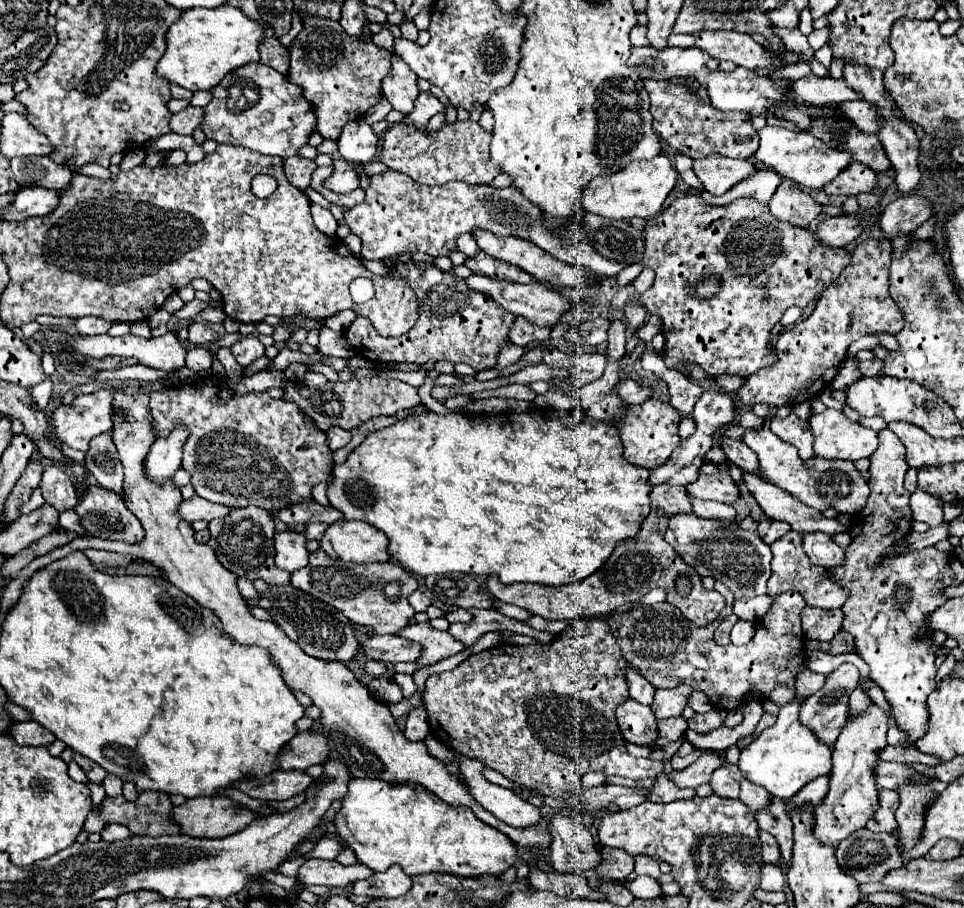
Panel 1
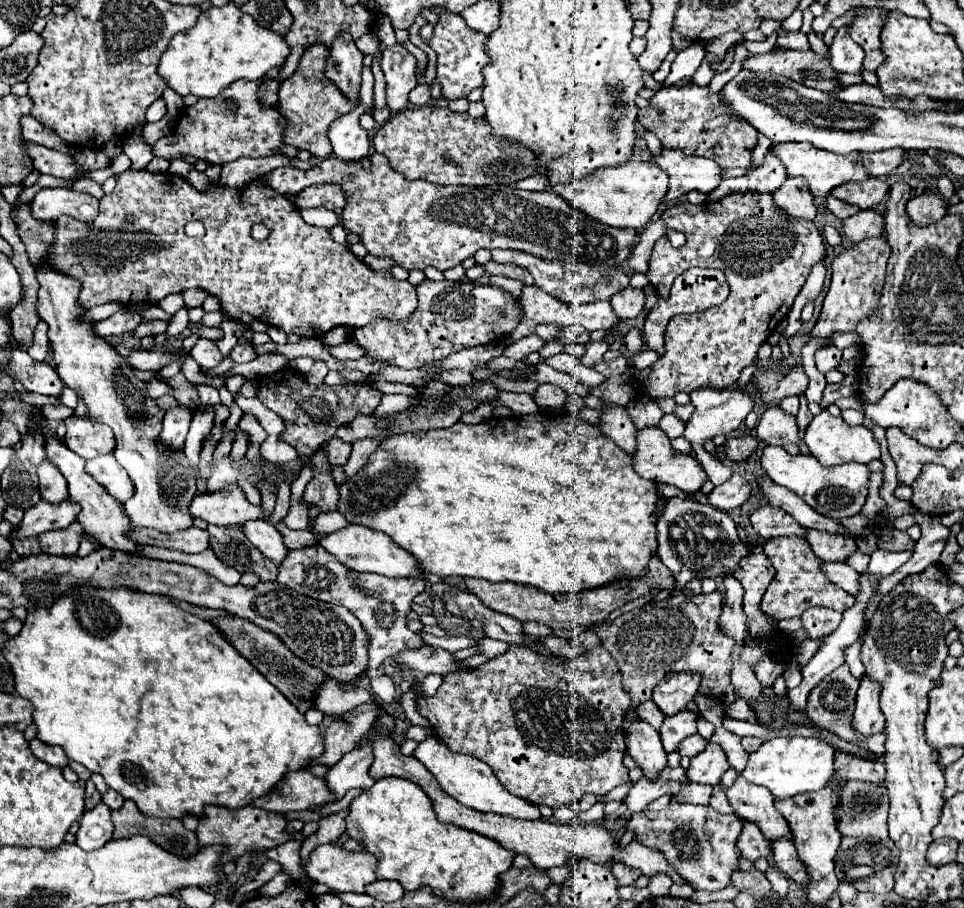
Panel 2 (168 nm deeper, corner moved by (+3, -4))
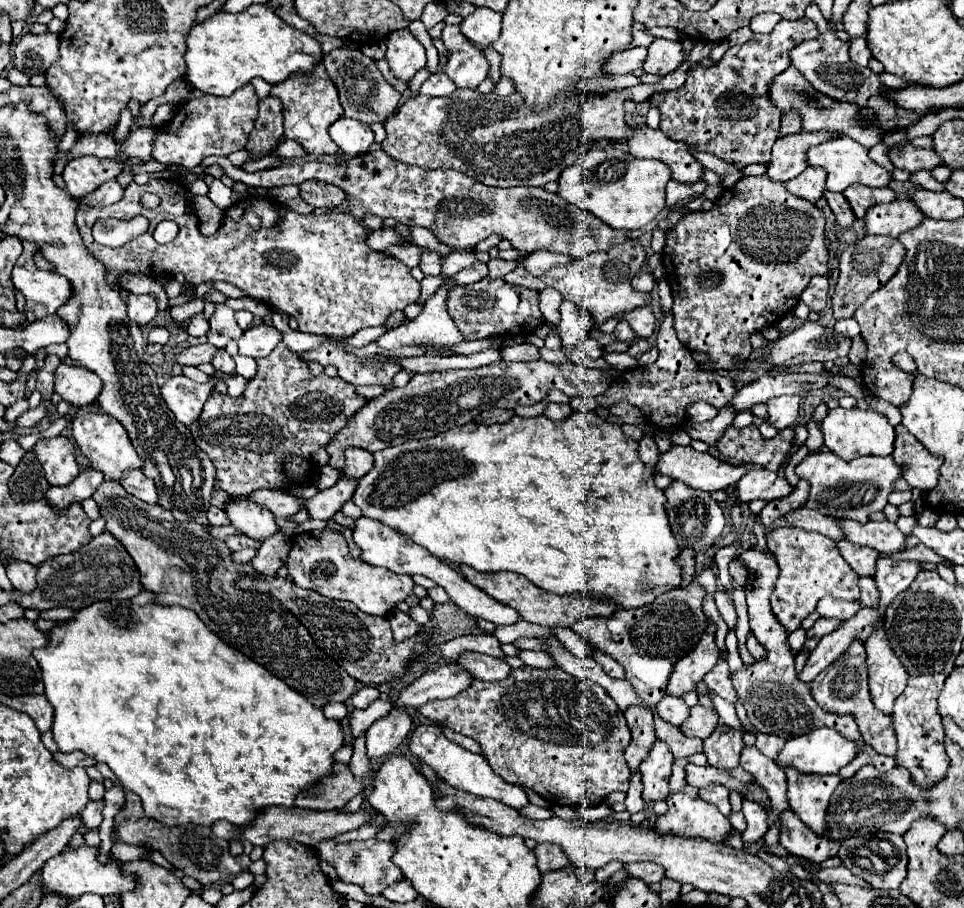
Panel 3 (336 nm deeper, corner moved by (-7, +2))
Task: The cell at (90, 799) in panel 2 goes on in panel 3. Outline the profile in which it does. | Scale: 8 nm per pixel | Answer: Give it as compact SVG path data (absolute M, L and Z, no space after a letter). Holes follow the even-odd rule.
M89 802L83 808L81 818L83 818L83 824L87 830L95 830L101 824L101 810L103 810L103 802Z

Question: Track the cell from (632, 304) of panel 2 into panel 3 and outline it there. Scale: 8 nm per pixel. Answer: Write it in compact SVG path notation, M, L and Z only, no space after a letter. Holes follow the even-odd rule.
M643 270L643 272L637 272L635 280L631 280L631 286L633 286L635 290L639 290L639 292L651 292L653 286L655 286L655 278L653 278L651 272Z

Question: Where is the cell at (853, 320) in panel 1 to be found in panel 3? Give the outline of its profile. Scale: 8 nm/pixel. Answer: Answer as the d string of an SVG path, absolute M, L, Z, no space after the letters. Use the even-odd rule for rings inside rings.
M865 236L863 240L853 242L843 250L839 256L839 280L833 292L833 316L835 320L851 318L855 310L883 284L889 282L889 278L897 272L899 264L905 258L905 248L897 238L891 236Z

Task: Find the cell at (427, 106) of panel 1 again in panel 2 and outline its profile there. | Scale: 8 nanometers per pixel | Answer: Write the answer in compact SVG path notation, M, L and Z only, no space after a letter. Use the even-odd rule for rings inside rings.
M423 82L423 84L419 84L411 94L409 94L409 102L413 104L413 106L425 106L427 102L431 100L431 92L429 92L429 86Z

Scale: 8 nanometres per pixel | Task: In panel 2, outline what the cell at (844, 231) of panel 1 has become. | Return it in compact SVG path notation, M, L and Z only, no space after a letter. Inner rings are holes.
M859 210L855 216L843 220L843 236L851 242L879 236L883 232L883 218L875 210Z

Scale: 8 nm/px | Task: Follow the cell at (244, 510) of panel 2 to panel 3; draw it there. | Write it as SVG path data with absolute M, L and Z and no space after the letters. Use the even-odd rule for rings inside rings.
M259 490L259 492L253 492L249 498L255 500L257 504L269 508L279 518L297 514L305 504L305 498L297 498L285 490Z

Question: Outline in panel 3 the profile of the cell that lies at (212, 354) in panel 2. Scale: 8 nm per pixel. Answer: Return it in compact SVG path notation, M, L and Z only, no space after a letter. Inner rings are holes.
M221 348L221 350L213 356L211 364L213 364L215 370L221 370L221 372L225 372L225 374L233 374L233 372L235 372L235 362L233 362L233 358L229 356L229 352L227 352L225 348Z

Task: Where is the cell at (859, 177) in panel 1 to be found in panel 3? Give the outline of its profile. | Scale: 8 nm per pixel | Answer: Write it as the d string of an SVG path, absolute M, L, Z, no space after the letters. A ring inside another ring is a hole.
M849 186L845 192L845 198L855 214L855 218L863 218L865 212L883 202L893 202L895 192L891 188L867 188L867 186Z

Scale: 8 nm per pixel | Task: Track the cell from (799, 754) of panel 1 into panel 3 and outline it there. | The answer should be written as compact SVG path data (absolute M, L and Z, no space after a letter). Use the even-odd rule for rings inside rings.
M823 727L787 740L777 756L779 766L793 766L809 774L837 774L843 766L817 766L811 762L851 762L857 756L857 744L845 740L836 730Z

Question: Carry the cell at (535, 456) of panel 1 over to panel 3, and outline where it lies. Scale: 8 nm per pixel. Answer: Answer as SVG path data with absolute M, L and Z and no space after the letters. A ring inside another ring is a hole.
M573 412L569 418L557 422L545 418L543 414L535 418L513 416L505 424L491 426L469 422L465 426L451 428L429 440L409 440L403 442L401 446L391 446L387 450L375 452L375 468L359 480L353 500L363 510L363 516L395 528L397 532L411 538L415 544L425 546L431 554L435 554L445 562L457 566L467 564L479 572L499 572L499 570L517 572L527 580L531 580L535 586L559 596L585 594L591 598L599 598L603 602L613 602L619 608L641 608L645 604L651 604L657 596L683 586L683 570L677 564L681 548L671 532L665 514L667 498L663 490L659 490L653 484L653 470L641 464L637 456L637 442L627 438L619 426L601 420L595 412Z

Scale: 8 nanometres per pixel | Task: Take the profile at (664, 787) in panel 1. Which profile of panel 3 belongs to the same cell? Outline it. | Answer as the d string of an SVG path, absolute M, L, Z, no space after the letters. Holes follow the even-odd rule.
M707 786L699 790L699 796L711 804L715 804L725 816L731 814L731 804L729 804L729 790L723 786Z

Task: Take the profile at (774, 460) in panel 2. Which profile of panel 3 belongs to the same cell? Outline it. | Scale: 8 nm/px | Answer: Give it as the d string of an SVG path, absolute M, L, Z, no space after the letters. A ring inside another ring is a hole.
M819 452L819 454L809 454L797 466L797 476L809 480L811 484L807 508L819 510L831 518L867 522L871 512L883 510L883 506L887 504L887 496L893 492L895 482L903 476L903 466L897 464L893 456L887 458L863 456L845 462L833 452Z

